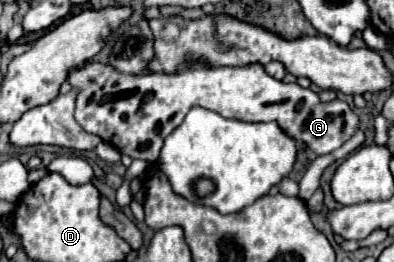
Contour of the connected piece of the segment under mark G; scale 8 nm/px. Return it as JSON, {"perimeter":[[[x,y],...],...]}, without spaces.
{"perimeter":[[[86,64],[78,70],[72,70],[68,76],[68,82],[78,92],[76,100],[76,122],[90,134],[100,136],[104,142],[118,148],[122,154],[130,158],[140,158],[146,162],[156,162],[164,138],[182,124],[184,116],[190,108],[202,106],[208,110],[218,112],[224,118],[234,118],[242,122],[276,122],[282,132],[296,140],[298,144],[304,144],[306,150],[312,156],[324,156],[332,150],[340,148],[344,142],[348,142],[354,132],[358,130],[358,116],[352,112],[352,108],[342,100],[322,102],[318,92],[310,88],[302,88],[296,82],[288,84],[282,80],[272,78],[262,64],[248,64],[248,66],[220,66],[220,68],[190,68],[180,74],[124,74],[116,72],[108,64]]]}

